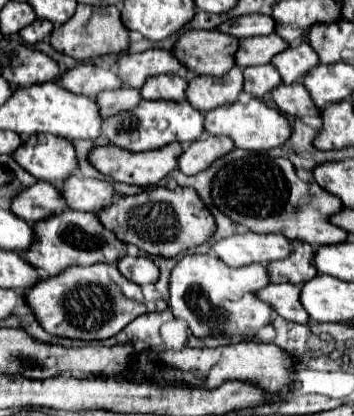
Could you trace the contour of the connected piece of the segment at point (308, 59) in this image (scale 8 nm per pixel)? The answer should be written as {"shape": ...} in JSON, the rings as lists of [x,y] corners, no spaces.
{"shape":[[[303,41],[299,45],[289,47],[287,51],[279,53],[275,57],[275,61],[271,61],[271,63],[281,73],[283,83],[293,85],[293,83],[301,83],[303,77],[319,65],[319,57],[313,51],[313,47],[307,41]]]}

